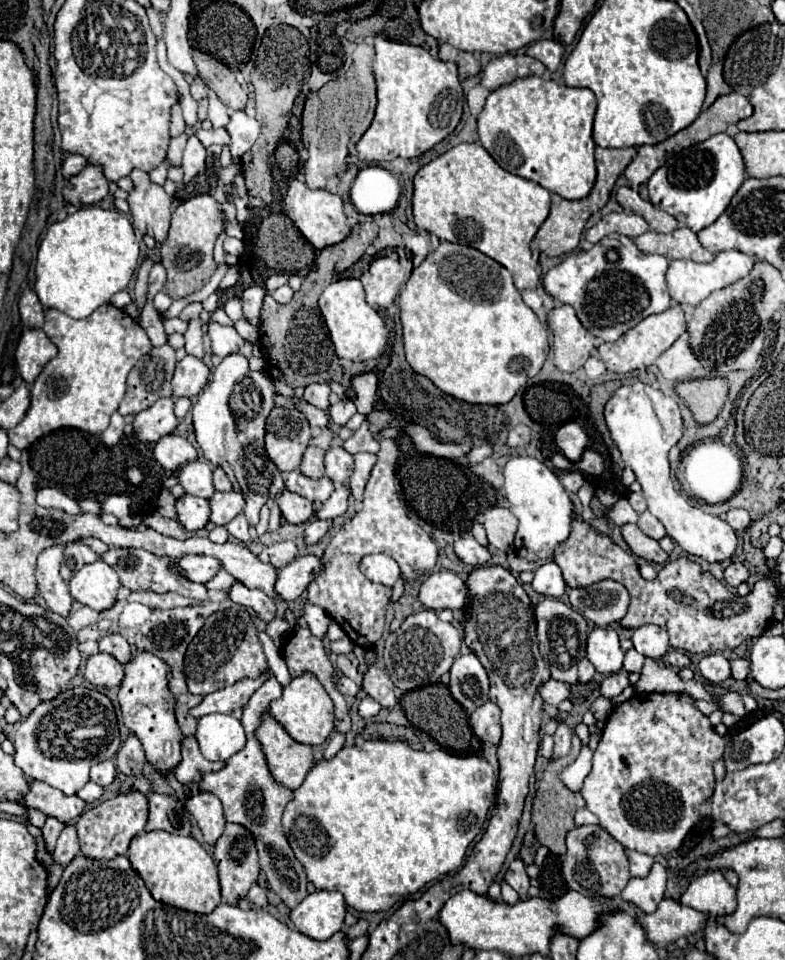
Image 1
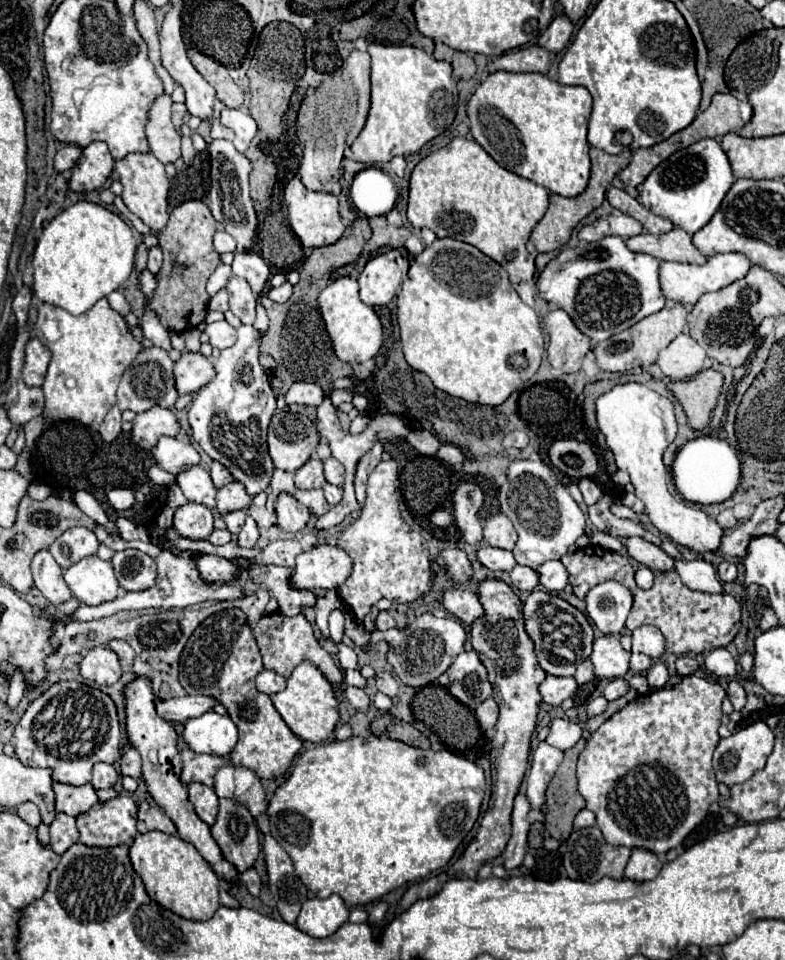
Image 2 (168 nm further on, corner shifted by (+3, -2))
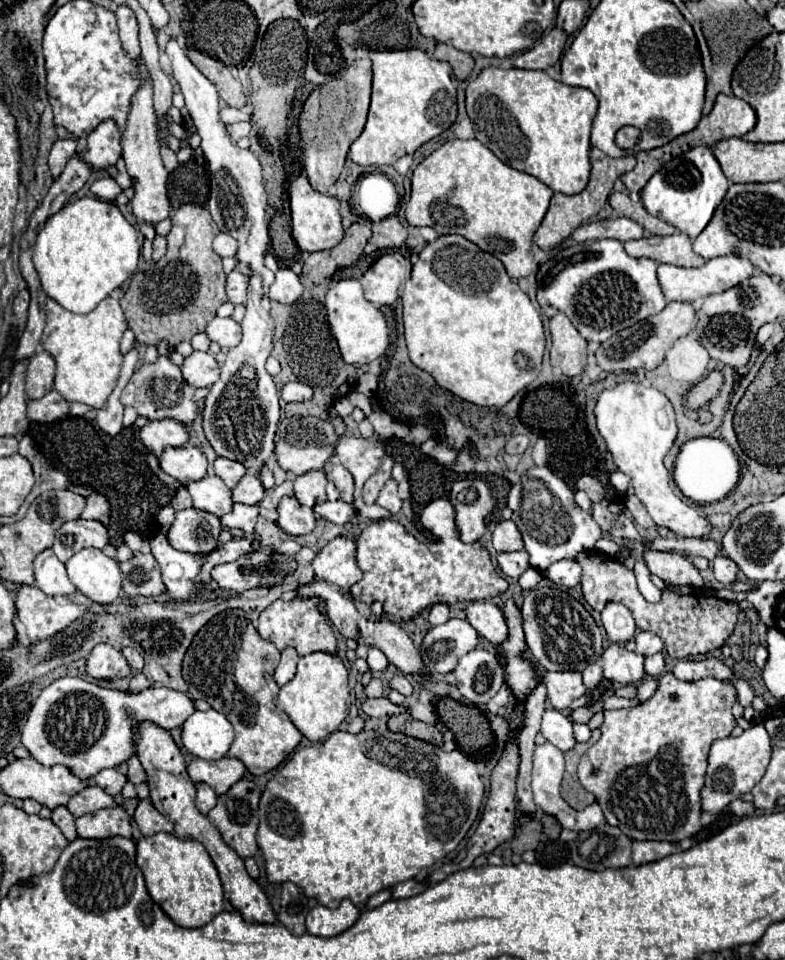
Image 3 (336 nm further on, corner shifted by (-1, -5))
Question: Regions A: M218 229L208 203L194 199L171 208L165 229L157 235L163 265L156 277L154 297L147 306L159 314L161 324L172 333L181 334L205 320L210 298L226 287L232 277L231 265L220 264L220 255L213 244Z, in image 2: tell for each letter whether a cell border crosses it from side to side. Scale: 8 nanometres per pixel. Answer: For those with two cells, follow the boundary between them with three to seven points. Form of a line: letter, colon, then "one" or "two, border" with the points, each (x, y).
A: two, border (220, 264), (210, 274), (205, 284), (205, 291), (210, 297)

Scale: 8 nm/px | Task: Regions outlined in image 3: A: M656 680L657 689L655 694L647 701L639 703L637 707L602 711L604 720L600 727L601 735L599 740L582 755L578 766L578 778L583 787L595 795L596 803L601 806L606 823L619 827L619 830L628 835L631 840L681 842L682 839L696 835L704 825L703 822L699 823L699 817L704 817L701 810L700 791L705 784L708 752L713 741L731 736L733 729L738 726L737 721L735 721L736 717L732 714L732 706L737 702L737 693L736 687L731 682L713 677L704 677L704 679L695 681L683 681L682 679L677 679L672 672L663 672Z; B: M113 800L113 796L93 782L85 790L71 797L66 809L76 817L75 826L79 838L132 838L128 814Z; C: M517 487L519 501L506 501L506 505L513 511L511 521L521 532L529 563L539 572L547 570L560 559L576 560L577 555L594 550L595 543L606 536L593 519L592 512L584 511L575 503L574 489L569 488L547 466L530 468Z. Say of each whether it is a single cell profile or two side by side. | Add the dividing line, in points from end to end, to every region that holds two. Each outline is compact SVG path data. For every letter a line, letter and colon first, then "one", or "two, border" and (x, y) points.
A: one
B: two, border (116, 806), (101, 808), (92, 813), (76, 817)
C: one

